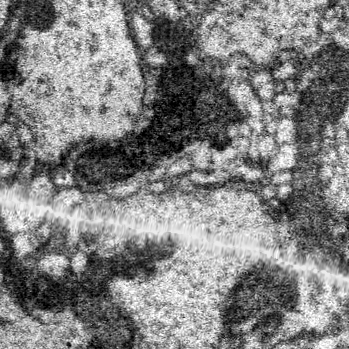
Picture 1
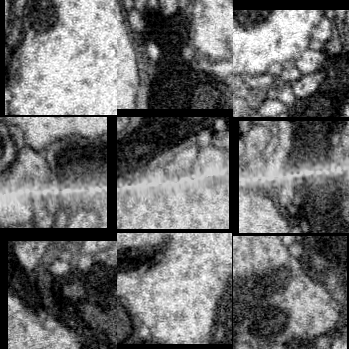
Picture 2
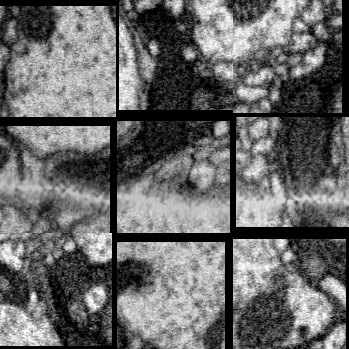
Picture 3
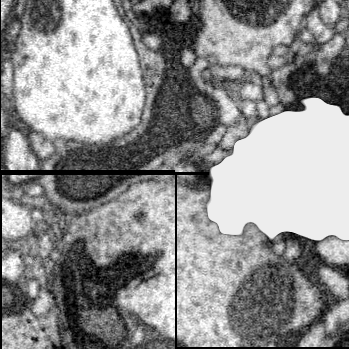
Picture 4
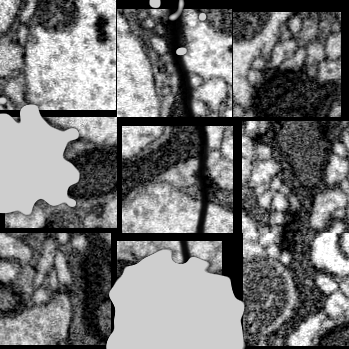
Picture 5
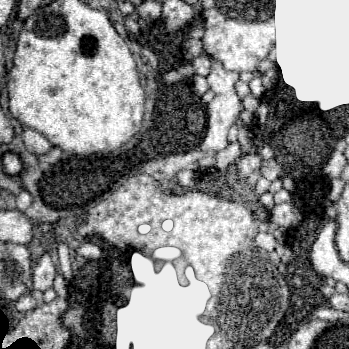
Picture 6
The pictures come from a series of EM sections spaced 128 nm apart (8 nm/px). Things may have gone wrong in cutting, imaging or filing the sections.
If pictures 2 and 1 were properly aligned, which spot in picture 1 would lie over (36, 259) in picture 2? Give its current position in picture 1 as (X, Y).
(26, 253)

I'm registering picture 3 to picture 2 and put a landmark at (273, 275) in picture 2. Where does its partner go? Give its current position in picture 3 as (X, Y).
(271, 280)

